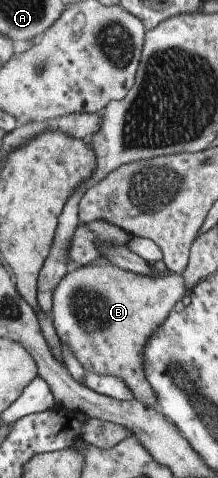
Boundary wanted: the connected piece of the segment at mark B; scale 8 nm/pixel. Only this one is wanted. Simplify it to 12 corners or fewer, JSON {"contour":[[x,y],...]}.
{"contour":[[66,272],[58,339],[156,410],[144,348],[186,292],[177,273]]}

